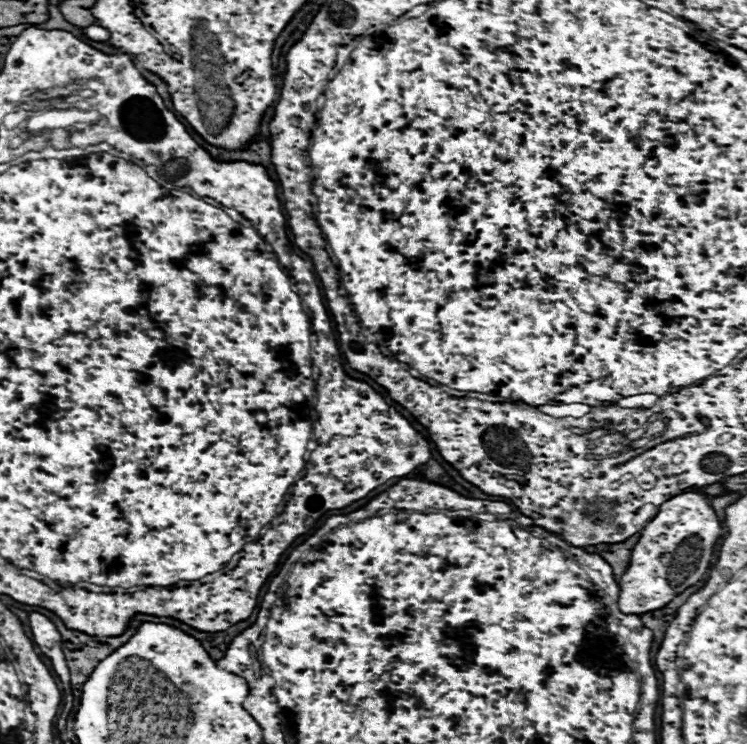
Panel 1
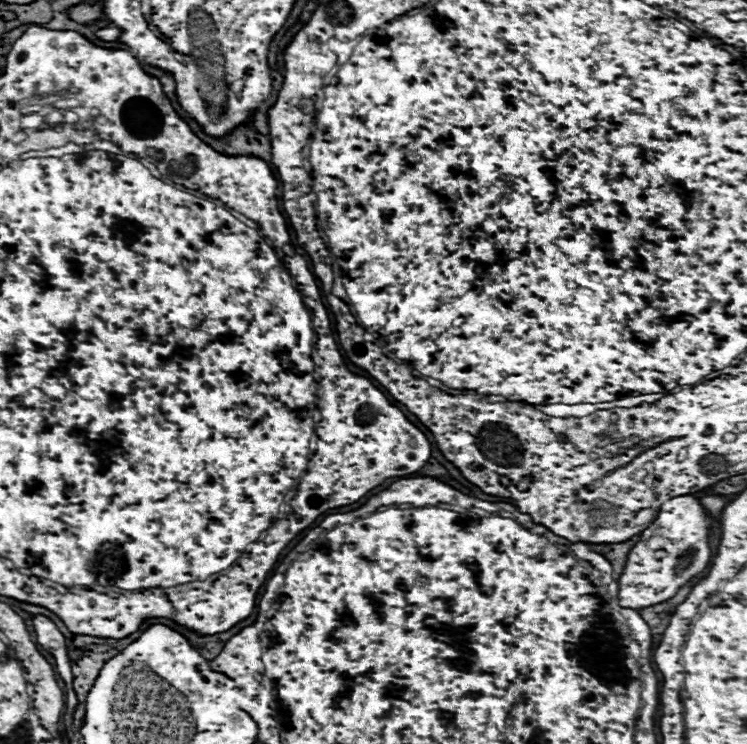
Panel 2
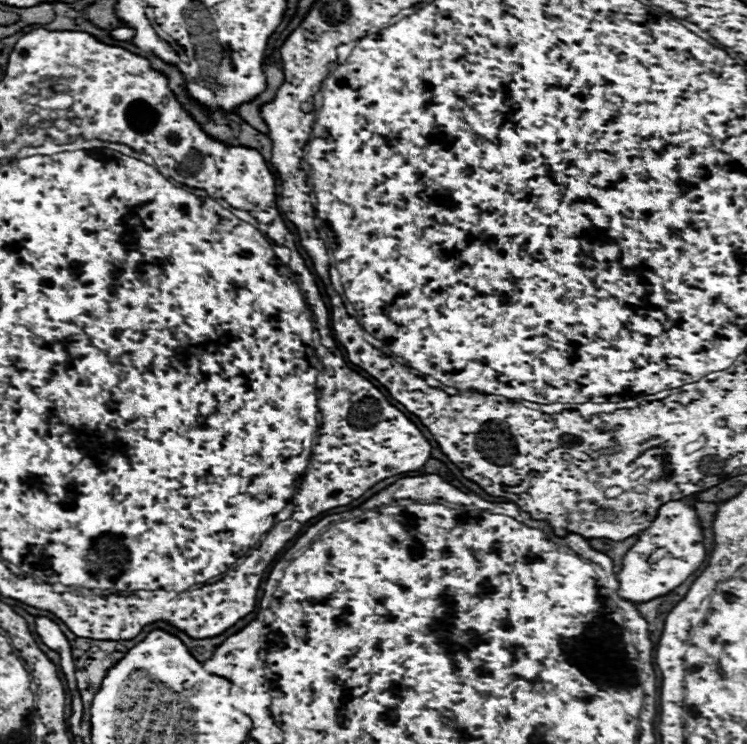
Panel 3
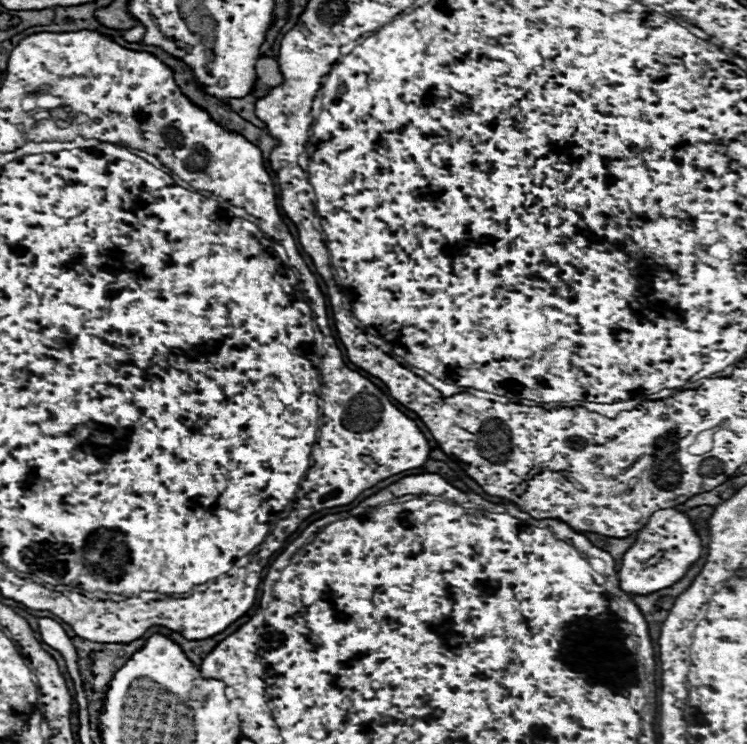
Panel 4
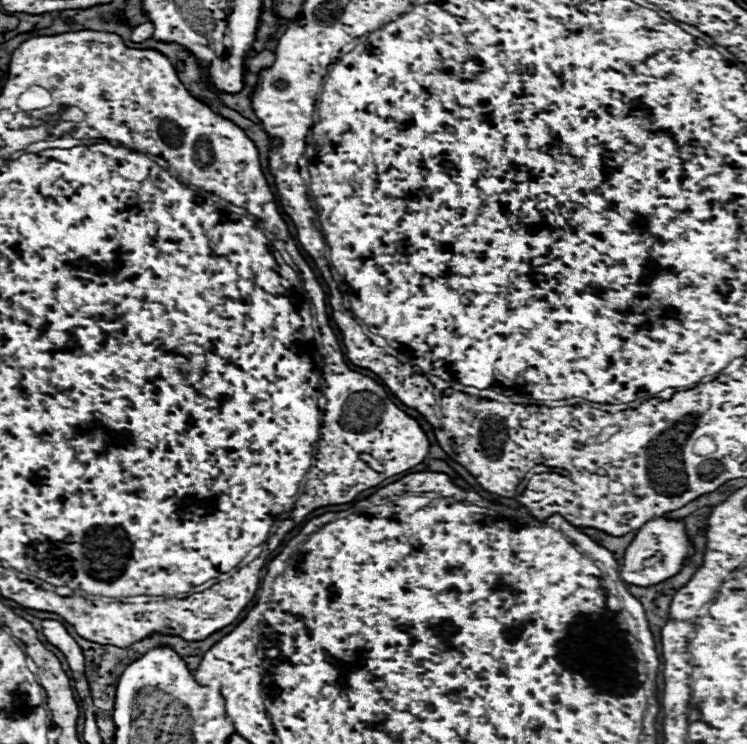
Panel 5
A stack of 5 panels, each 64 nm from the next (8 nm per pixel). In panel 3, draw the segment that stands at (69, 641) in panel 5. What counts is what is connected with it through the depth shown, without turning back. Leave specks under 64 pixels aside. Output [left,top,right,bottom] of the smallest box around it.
[36,616,82,706]

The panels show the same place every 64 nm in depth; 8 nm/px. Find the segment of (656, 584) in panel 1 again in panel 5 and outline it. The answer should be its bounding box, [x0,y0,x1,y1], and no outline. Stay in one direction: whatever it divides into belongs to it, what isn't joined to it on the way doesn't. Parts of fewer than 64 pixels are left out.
[620,516,692,586]

